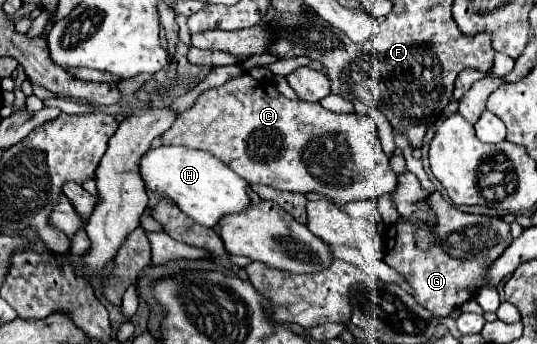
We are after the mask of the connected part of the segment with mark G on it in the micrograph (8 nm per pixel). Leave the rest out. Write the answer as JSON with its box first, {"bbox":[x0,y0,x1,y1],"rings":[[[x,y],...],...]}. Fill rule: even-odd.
{"bbox":[385,204,509,318],"rings":[[[429,204],[437,228],[437,240],[431,248],[421,250],[415,242],[417,226],[409,218],[399,218],[385,232],[385,264],[397,270],[413,290],[417,304],[427,308],[433,316],[445,318],[455,306],[471,298],[471,290],[483,284],[483,276],[509,246],[509,224],[497,216],[477,216],[457,210],[453,204]]]}

